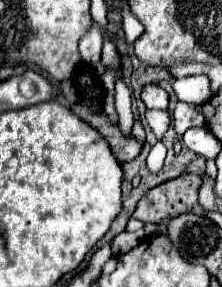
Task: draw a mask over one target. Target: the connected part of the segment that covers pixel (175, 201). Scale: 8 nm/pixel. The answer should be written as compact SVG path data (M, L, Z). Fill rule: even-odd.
M193 173L165 181L141 197L133 217L143 223L159 223L181 213L191 213L197 207L199 187L201 177Z

